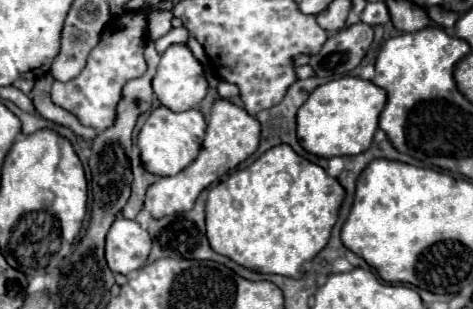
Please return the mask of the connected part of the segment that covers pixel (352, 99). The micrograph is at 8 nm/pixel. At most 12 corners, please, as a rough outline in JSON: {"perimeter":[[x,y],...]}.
{"perimeter":[[360,77],[316,87],[298,139],[318,157],[366,151],[386,91]]}

